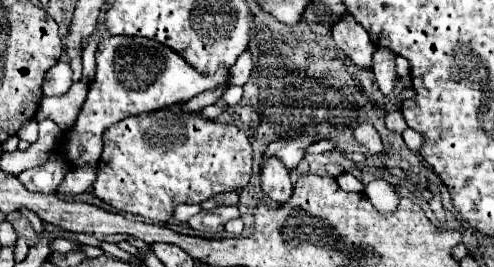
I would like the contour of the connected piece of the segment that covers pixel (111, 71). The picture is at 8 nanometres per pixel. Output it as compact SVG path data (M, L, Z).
M107 36L101 40L95 58L97 74L89 84L87 100L75 124L61 134L57 144L57 152L69 160L71 168L83 168L99 160L101 136L111 124L127 116L187 102L199 92L225 84L229 74L229 70L221 68L213 76L201 76L199 72L193 72L193 68L189 68L189 64L185 64L185 60L181 60L181 56L171 48L141 36Z

